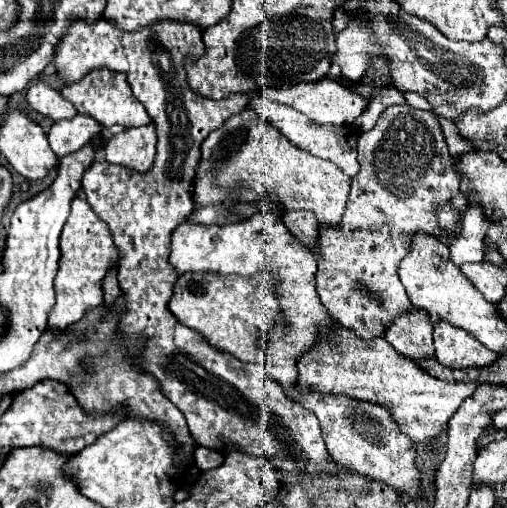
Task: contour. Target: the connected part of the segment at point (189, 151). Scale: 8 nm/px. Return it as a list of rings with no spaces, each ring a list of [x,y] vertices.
[[[99,17],[95,21],[87,19],[75,19],[67,27],[67,33],[59,39],[53,55],[53,65],[57,67],[59,79],[63,83],[81,81],[91,69],[95,67],[107,67],[113,71],[123,71],[129,79],[129,85],[135,93],[135,97],[145,105],[147,113],[155,121],[157,127],[157,157],[155,165],[151,167],[151,173],[137,173],[133,169],[127,169],[123,165],[111,165],[103,159],[97,159],[87,173],[83,175],[83,193],[87,197],[87,203],[93,207],[93,211],[107,221],[113,243],[121,255],[119,261],[119,287],[127,295],[127,317],[123,317],[121,331],[135,343],[137,339],[145,341],[145,349],[141,353],[141,367],[153,373],[161,385],[163,393],[181,409],[181,413],[187,419],[189,431],[197,445],[215,449],[223,455],[231,451],[241,451],[255,457],[265,457],[273,469],[277,471],[279,479],[293,477],[293,475],[307,475],[307,477],[319,477],[319,475],[337,475],[337,465],[327,453],[327,447],[321,437],[320,423],[313,413],[303,409],[301,405],[289,401],[289,397],[283,393],[281,385],[273,381],[257,363],[243,363],[233,359],[229,353],[213,351],[203,337],[179,321],[175,321],[173,315],[167,311],[167,303],[173,291],[173,285],[177,281],[175,269],[169,265],[169,245],[171,245],[171,233],[177,225],[185,223],[189,213],[193,211],[191,201],[191,183],[193,173],[197,169],[199,161],[199,145],[201,141],[215,129],[219,129],[229,117],[241,113],[245,105],[249,103],[247,95],[229,95],[225,99],[213,101],[197,97],[187,81],[185,81],[185,69],[183,59],[185,57],[199,57],[201,55],[201,29],[195,23],[187,21],[171,21],[161,19],[153,25],[147,25],[137,31],[121,31],[111,19]]]

